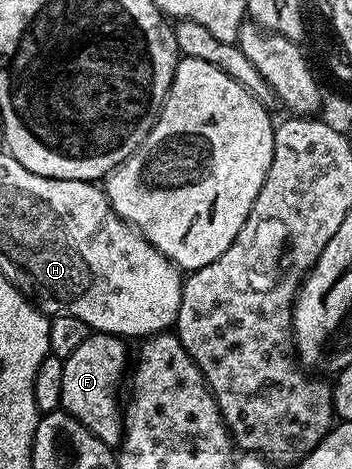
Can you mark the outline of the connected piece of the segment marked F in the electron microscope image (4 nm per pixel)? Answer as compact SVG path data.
M93 332L85 344L73 351L73 356L63 359L61 372L61 409L112 448L118 447L123 437L121 398L119 402L115 389L129 370L127 346L128 343L116 335Z

